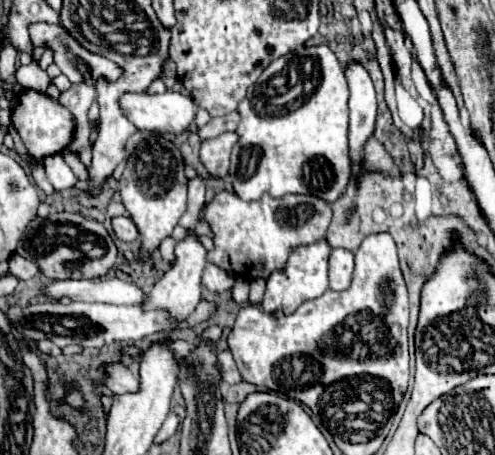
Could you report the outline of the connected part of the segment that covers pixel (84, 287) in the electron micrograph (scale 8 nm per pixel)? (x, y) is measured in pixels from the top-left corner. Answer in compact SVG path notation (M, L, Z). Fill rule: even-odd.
M95 278L95 280L61 280L47 286L45 294L55 300L69 296L81 302L107 302L107 304L143 304L145 292L119 278Z

